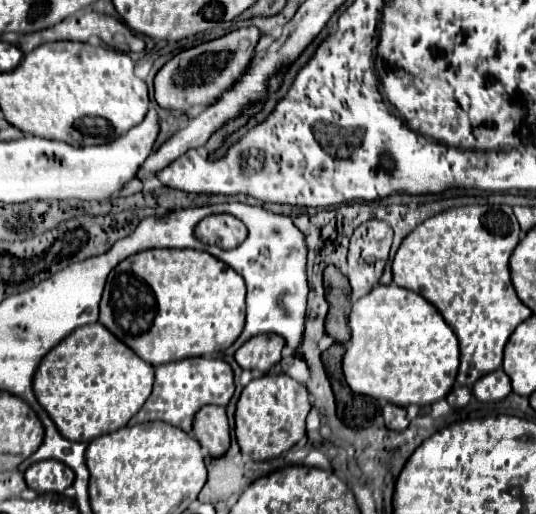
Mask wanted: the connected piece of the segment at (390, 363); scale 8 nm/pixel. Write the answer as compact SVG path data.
M395 284L377 286L371 290L371 294L367 294L367 298L361 298L351 306L349 328L353 334L353 344L345 352L343 374L353 392L371 398L383 398L403 408L409 404L433 404L451 392L459 372L459 340L437 308L423 296Z

